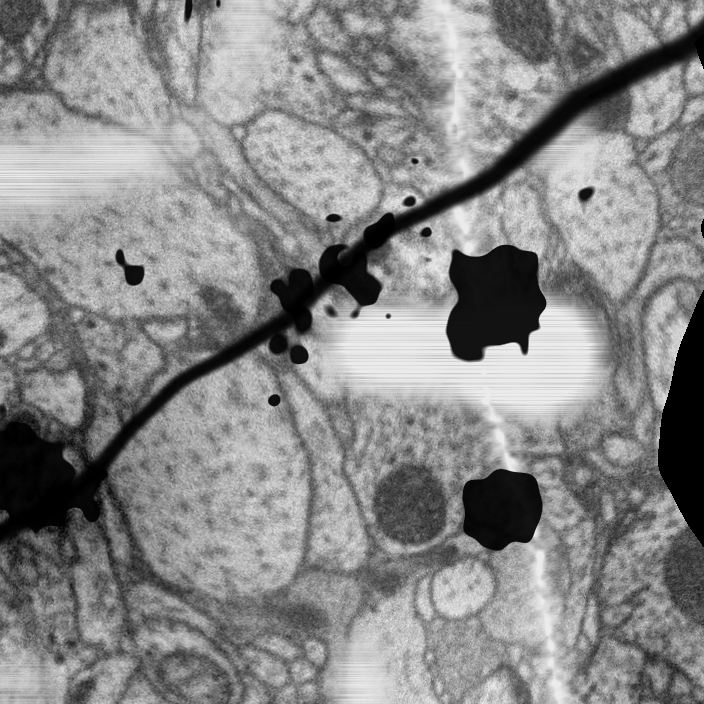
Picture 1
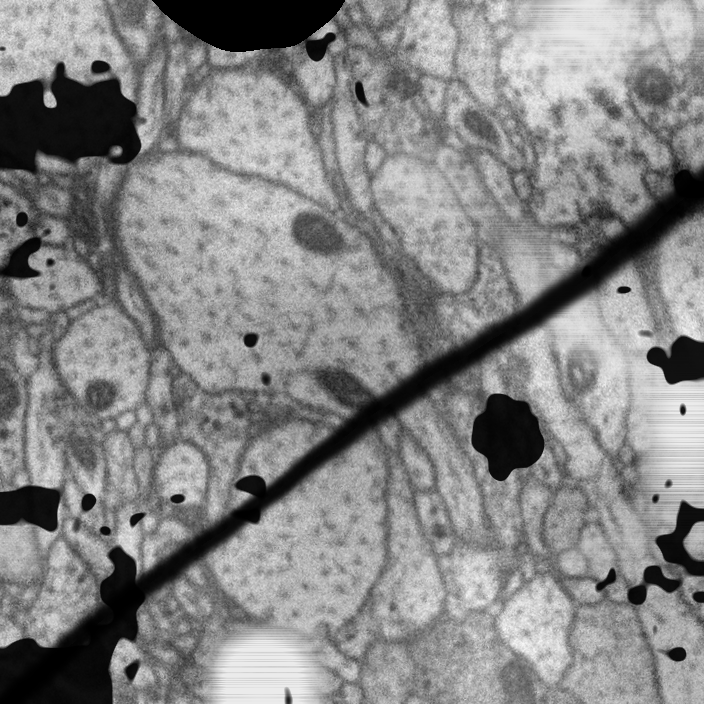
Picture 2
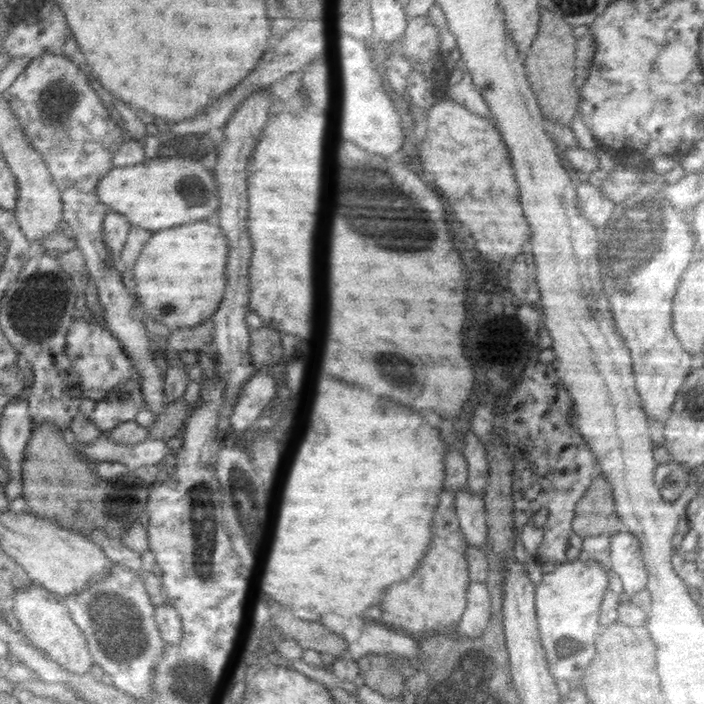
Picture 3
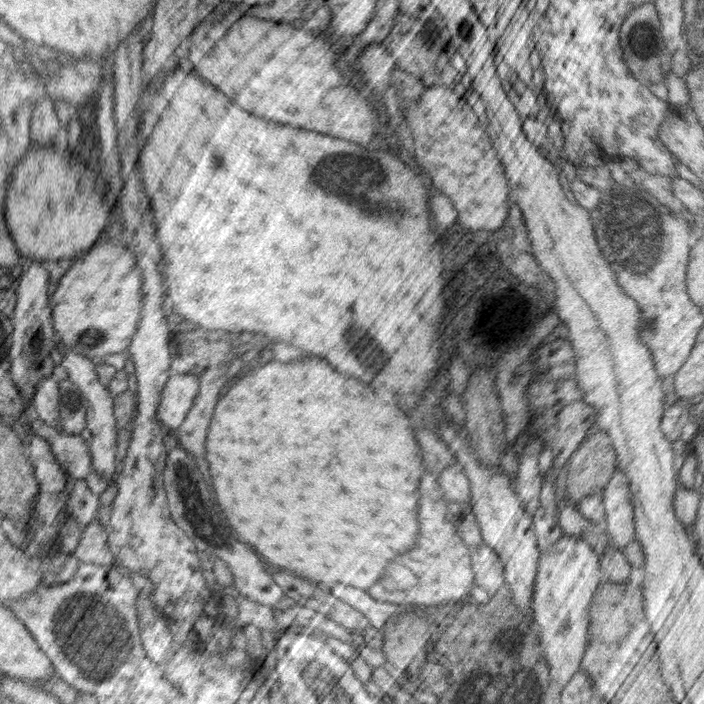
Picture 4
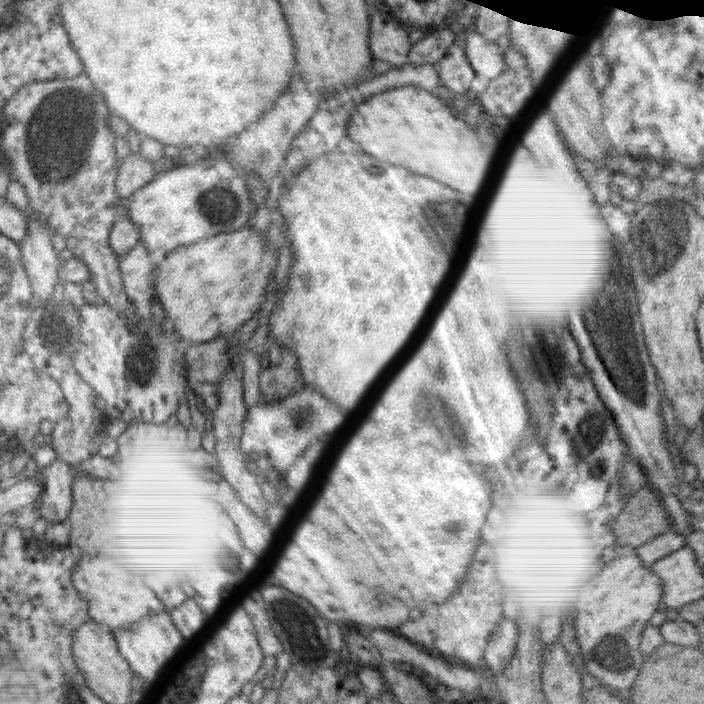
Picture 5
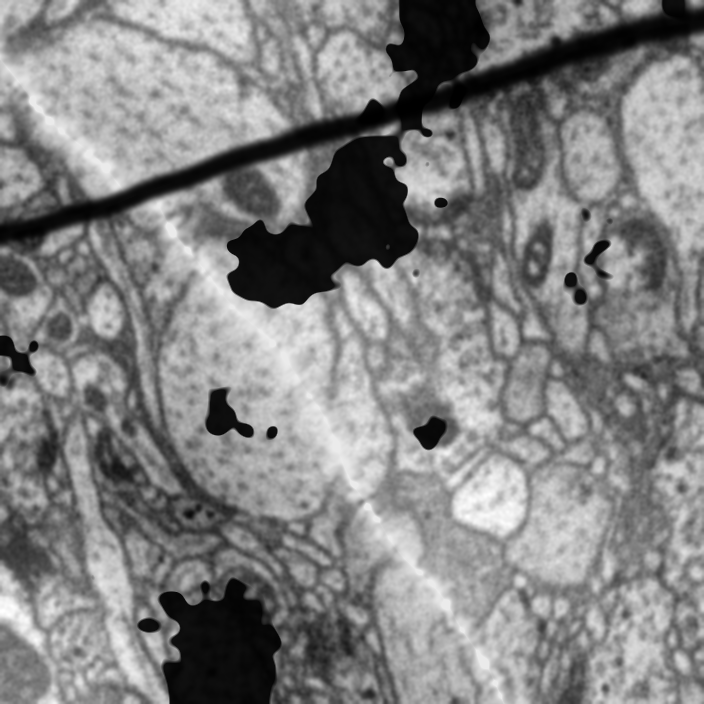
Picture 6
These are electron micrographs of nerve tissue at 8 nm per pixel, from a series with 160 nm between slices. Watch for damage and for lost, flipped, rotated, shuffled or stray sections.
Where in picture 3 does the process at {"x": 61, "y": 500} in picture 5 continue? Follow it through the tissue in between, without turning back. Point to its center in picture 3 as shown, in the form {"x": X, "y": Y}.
{"x": 16, "y": 424}

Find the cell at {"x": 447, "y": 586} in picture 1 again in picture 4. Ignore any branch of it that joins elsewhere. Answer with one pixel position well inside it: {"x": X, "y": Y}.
{"x": 567, "y": 576}

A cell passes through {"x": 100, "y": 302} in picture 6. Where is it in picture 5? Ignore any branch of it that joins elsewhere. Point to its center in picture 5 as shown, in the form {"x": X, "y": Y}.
{"x": 276, "y": 433}

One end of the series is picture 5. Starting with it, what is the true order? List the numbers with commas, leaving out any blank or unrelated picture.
5, 3, 4, 2, 6, 1

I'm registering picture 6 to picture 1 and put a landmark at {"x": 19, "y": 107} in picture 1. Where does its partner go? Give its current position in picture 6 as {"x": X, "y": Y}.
{"x": 64, "y": 23}

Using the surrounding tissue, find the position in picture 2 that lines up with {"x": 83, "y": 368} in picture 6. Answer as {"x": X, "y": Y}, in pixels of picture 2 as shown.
{"x": 135, "y": 536}

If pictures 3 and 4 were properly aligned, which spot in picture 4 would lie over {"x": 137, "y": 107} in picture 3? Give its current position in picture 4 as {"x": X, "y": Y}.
{"x": 56, "y": 56}

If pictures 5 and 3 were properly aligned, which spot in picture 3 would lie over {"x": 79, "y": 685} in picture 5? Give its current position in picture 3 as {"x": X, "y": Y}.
{"x": 54, "y": 668}

